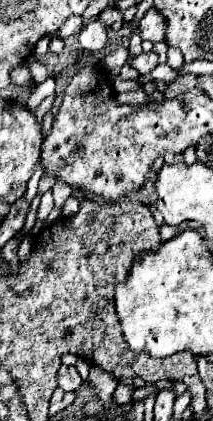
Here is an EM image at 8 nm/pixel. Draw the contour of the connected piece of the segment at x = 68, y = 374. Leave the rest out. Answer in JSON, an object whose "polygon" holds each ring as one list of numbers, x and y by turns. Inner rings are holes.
{"polygon":[[60,366,58,370,58,386,66,392,74,392,78,390,78,386,82,384,80,380,80,374,76,372,74,366]]}

